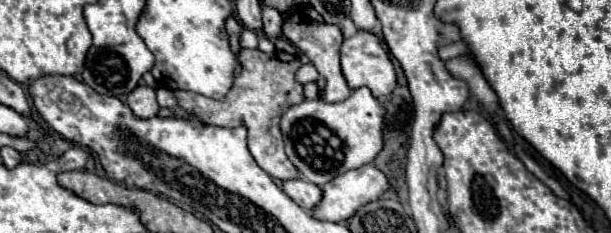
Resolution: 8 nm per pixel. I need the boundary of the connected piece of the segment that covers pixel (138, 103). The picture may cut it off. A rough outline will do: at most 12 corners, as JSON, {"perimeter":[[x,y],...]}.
{"perimeter":[[140,85],[128,95],[136,117],[158,115],[156,91]]}

